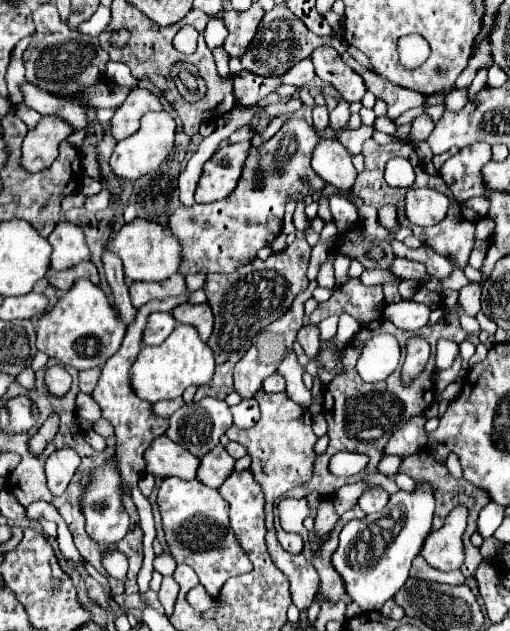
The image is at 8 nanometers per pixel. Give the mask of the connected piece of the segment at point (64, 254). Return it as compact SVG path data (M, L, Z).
M58 222L54 232L48 236L52 246L50 268L52 270L68 270L82 260L90 260L90 252L82 234L82 228L72 222Z

